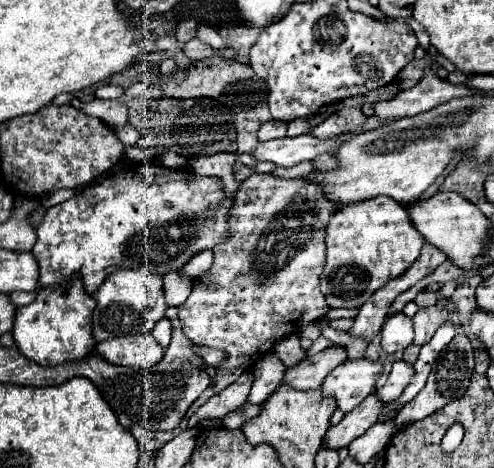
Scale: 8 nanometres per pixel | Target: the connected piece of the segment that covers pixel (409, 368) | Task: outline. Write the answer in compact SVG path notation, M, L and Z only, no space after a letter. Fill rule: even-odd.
M403 360L393 362L393 368L389 372L389 378L387 378L387 384L383 388L377 388L377 396L383 402L397 400L403 394L403 390L411 384L413 376L415 376L413 364L403 364Z

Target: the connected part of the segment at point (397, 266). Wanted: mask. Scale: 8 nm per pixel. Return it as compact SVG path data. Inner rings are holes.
M377 196L361 204L347 204L327 224L327 264L321 276L321 292L331 308L361 308L377 288L397 278L417 260L423 236L413 228L403 204Z

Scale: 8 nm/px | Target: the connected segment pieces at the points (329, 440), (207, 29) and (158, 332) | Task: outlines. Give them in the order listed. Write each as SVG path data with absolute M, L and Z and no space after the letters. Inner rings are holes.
M373 392L349 414L343 416L343 420L337 426L331 426L325 434L323 444L329 448L343 448L349 446L355 438L365 434L381 416L385 404L373 396Z
M199 24L199 26L197 26L195 38L197 38L199 42L209 44L211 48L227 48L227 42L215 32L215 28L211 28L211 26L207 26L207 24Z
M163 318L163 320L157 324L157 328L153 330L153 336L157 338L157 342L159 342L163 348L167 348L169 342L171 342L171 332L173 332L171 320L169 320L169 318Z

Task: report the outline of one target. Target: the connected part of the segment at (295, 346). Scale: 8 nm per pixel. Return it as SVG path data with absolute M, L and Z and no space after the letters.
M289 336L285 340L279 340L275 346L273 346L273 354L289 368L289 366L295 366L297 362L301 362L305 358L303 354L303 348L299 344L299 336Z

